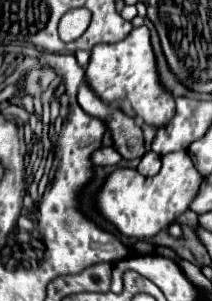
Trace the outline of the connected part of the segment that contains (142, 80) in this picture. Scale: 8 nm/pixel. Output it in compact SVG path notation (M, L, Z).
M146 26L134 28L124 40L114 44L98 44L90 50L90 62L86 68L86 82L102 100L128 100L134 114L146 122L146 118L174 118L176 98L160 84L156 56L150 44L150 30Z

